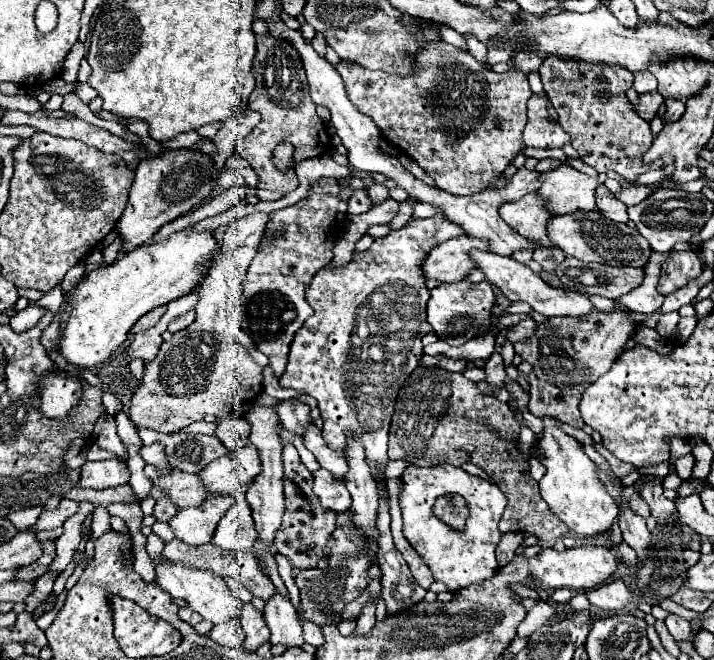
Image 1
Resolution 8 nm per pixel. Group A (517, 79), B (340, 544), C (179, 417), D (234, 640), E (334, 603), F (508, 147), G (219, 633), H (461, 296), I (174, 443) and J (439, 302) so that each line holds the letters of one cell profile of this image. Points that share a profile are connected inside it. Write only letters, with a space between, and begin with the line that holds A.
A F
B E
C
D G
H J
I

